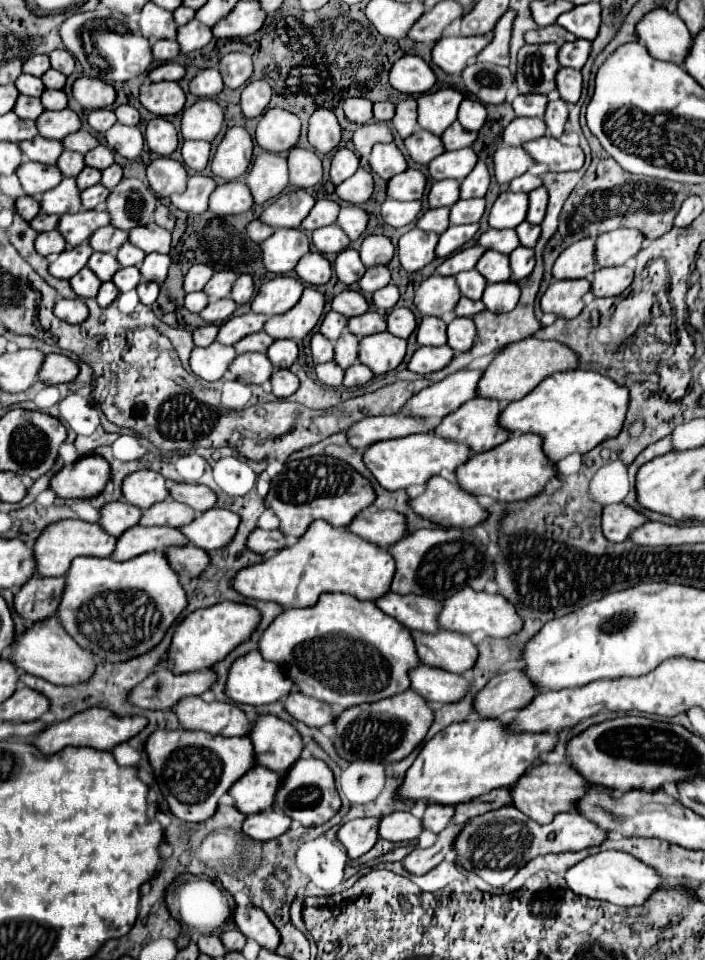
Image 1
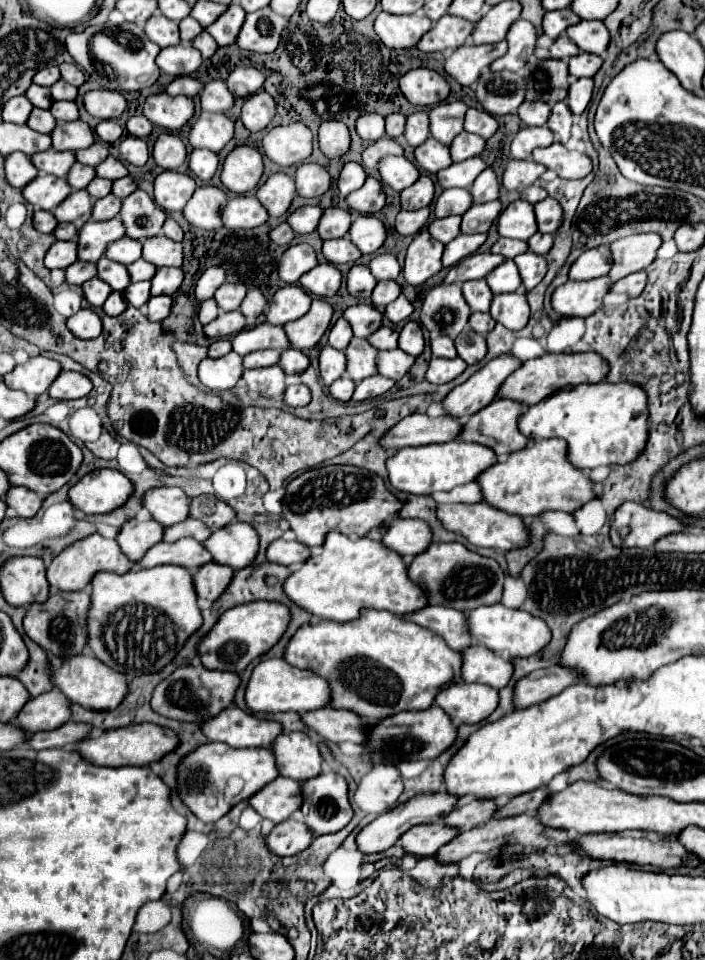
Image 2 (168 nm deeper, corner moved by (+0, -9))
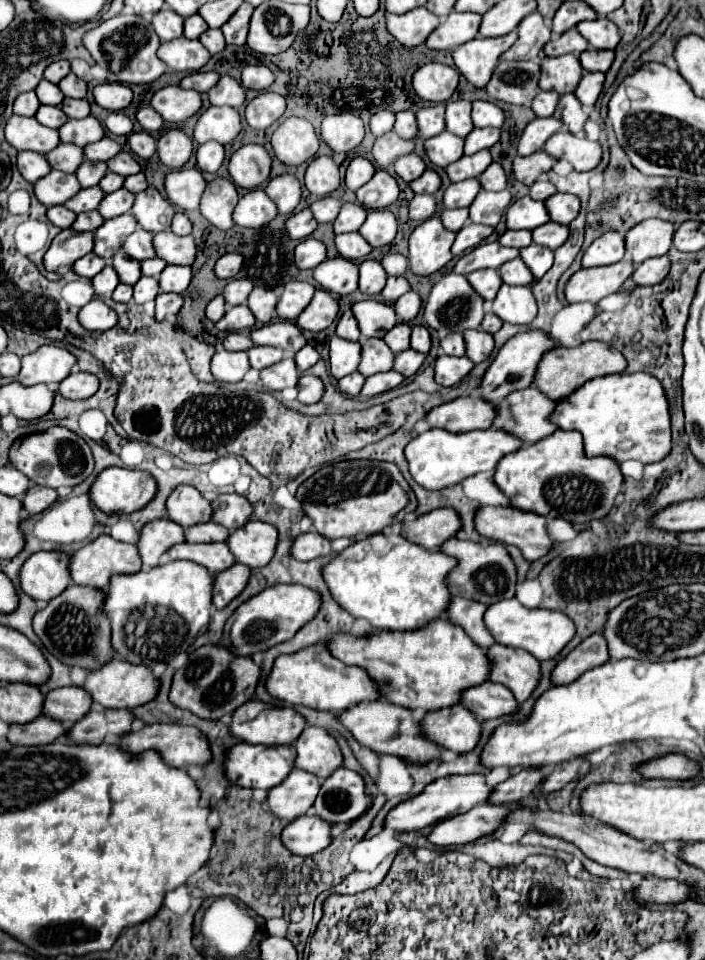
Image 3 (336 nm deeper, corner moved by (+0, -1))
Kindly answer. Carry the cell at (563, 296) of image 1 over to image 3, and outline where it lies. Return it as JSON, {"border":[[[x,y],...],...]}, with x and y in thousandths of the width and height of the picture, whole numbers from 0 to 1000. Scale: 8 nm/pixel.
{"border":[[[892,268],[861,278],[821,280],[804,293],[801,309],[807,316],[850,316],[855,309],[878,303],[884,293],[892,291],[898,282],[901,276],[892,272]]]}

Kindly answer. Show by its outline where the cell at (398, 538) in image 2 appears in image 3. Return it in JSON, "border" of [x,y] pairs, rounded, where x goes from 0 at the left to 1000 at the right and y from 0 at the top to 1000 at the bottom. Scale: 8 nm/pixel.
{"border":[[[614,530],[583,543],[572,543],[572,559],[589,568],[620,574],[634,559],[643,559],[654,549],[645,530]]]}

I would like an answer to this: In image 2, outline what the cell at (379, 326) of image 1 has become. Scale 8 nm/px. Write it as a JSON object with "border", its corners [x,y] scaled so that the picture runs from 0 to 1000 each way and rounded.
{"border":[[[540,341],[535,343],[526,351],[523,351],[526,359],[532,359],[532,364],[538,366],[552,366],[552,364],[563,364],[566,361],[566,347],[557,345],[555,341]]]}

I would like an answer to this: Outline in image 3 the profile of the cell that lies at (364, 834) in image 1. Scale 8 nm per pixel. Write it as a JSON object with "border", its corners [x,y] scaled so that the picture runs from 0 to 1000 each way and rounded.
{"border":[[[674,805],[674,807],[640,807],[640,809],[617,811],[594,828],[589,828],[583,832],[566,836],[563,841],[557,841],[549,847],[549,851],[543,855],[543,861],[560,864],[560,866],[569,866],[569,868],[594,866],[600,861],[617,859],[617,857],[623,857],[628,853],[643,851],[643,849],[662,847],[662,843],[674,841],[677,836],[688,836],[694,832],[694,826],[696,826],[696,822],[688,818],[688,807],[682,807],[682,805]]]}

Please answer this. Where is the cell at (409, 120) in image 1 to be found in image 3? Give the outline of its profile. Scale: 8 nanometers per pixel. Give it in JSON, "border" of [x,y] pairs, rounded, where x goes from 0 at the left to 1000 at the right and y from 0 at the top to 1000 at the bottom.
{"border":[[[628,107],[614,111],[600,111],[591,118],[591,141],[594,145],[609,145],[631,134],[631,111]]]}

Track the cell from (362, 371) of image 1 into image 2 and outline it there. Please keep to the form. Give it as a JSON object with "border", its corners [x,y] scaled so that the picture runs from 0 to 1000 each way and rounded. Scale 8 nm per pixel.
{"border":[[[543,391],[521,393],[521,395],[515,395],[515,397],[506,401],[506,405],[504,405],[504,409],[501,409],[501,418],[509,420],[509,418],[521,418],[521,416],[538,414],[538,411],[549,409],[557,401],[560,401],[560,397],[557,397],[557,395],[549,395],[549,393],[543,393]]]}

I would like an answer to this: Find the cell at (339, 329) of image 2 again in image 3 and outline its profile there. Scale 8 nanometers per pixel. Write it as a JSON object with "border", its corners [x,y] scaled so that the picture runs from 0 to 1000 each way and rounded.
{"border":[[[498,322],[487,324],[487,328],[484,328],[481,334],[478,334],[475,347],[478,347],[484,353],[492,353],[492,355],[509,355],[509,341],[506,341],[506,334],[504,334]]]}

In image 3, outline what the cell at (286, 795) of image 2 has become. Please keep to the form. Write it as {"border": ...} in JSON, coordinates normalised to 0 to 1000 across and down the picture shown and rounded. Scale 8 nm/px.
{"border":[[[416,801],[407,811],[379,824],[379,841],[396,851],[416,855],[424,849],[433,849],[444,839],[452,826],[452,811],[435,803]]]}

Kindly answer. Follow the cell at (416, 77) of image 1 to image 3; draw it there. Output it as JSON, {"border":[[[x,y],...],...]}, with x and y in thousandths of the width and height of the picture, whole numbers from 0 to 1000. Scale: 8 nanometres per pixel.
{"border":[[[603,66],[586,76],[586,93],[589,97],[614,107],[634,105],[648,93],[651,76],[643,70],[626,66]]]}

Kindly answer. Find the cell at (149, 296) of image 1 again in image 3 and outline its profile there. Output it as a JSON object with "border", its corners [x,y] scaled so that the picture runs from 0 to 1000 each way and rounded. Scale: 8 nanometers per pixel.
{"border":[[[226,305],[223,311],[220,311],[223,320],[220,320],[220,332],[234,332],[237,328],[251,328],[257,318],[260,318],[260,311],[257,307],[251,305]]]}

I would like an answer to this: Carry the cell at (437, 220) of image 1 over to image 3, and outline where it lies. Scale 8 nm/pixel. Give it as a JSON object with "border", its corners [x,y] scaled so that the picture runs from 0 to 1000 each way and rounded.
{"border":[[[631,218],[631,220],[626,222],[628,236],[631,236],[634,241],[643,241],[643,243],[648,243],[648,241],[660,234],[662,226],[665,226],[665,218],[643,218],[643,220],[634,220],[634,218]]]}

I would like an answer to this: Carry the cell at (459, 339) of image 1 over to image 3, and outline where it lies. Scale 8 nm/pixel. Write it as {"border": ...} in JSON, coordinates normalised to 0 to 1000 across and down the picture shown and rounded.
{"border":[[[671,343],[671,345],[662,345],[657,351],[660,351],[660,370],[671,378],[682,378],[696,370],[696,366],[699,366],[696,347],[691,347],[685,343]]]}

